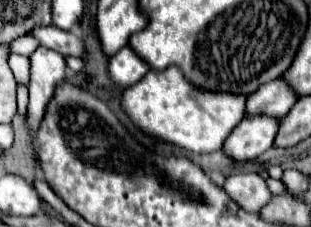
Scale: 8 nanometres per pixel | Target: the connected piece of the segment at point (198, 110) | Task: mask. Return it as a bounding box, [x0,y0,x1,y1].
[122,68,246,154]

